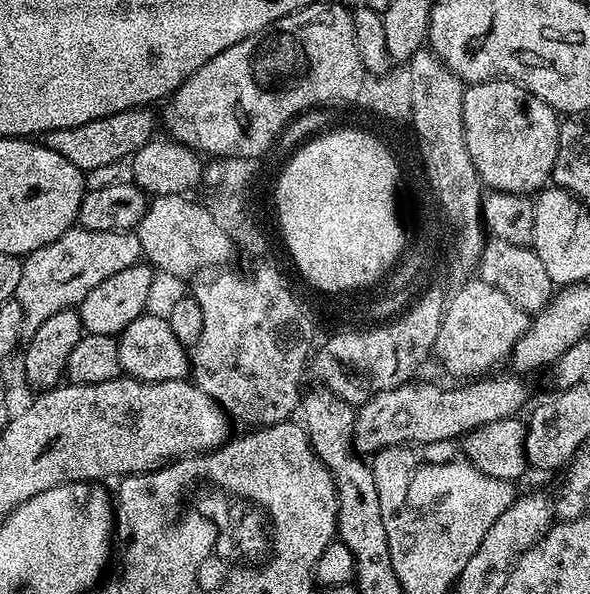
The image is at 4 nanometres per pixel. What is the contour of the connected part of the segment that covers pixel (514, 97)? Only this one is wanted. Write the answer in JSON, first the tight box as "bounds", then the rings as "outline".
{"bounds":[463,78,559,194],"outline":[[[508,78],[470,84],[463,98],[463,130],[482,185],[494,192],[536,194],[550,183],[559,146],[558,113]]]}

